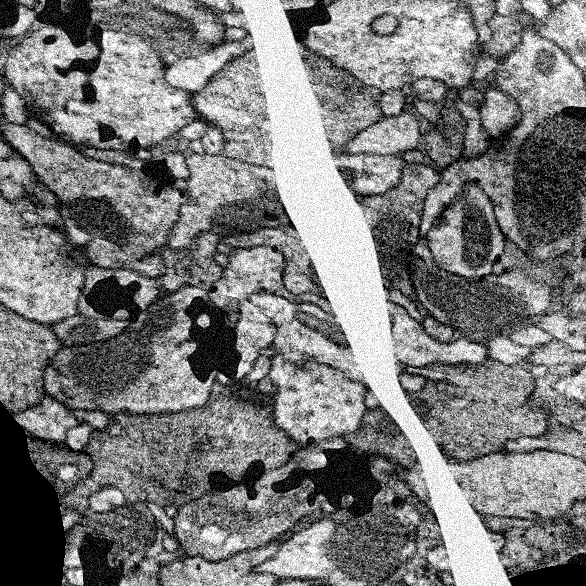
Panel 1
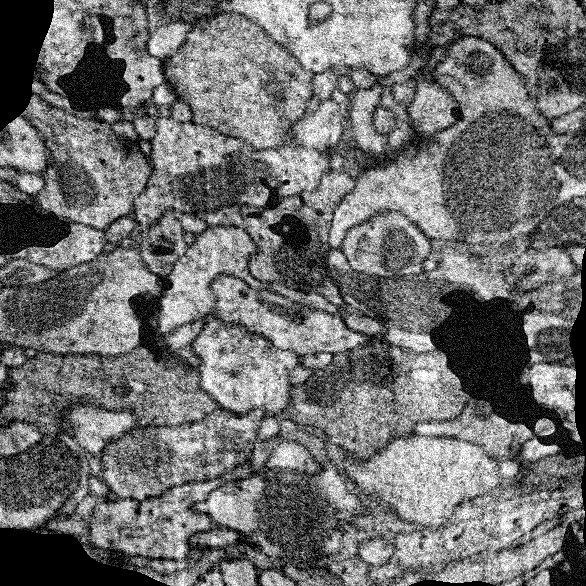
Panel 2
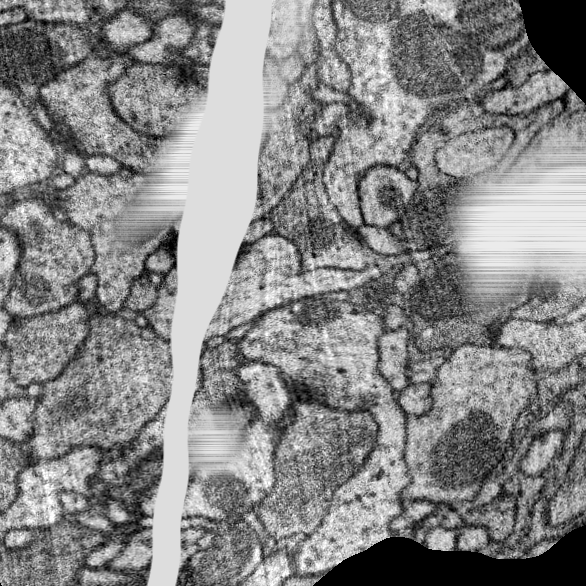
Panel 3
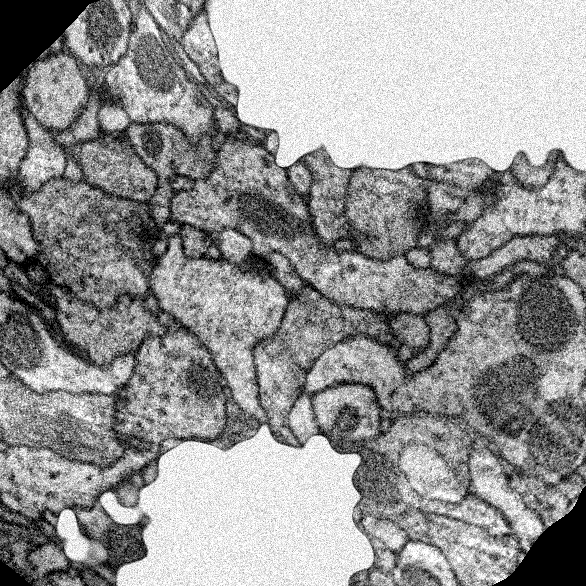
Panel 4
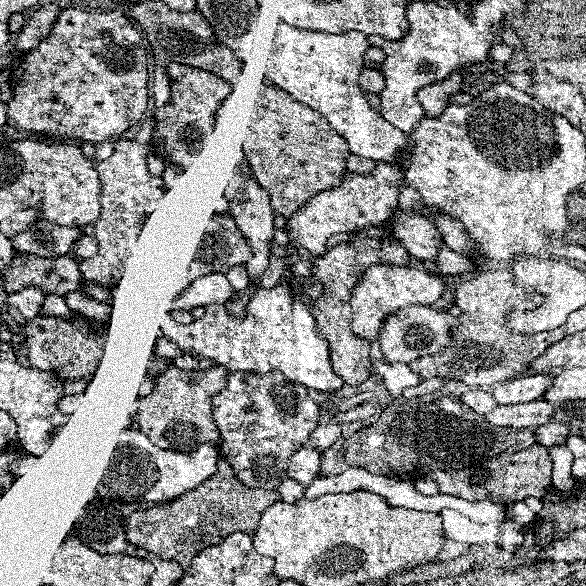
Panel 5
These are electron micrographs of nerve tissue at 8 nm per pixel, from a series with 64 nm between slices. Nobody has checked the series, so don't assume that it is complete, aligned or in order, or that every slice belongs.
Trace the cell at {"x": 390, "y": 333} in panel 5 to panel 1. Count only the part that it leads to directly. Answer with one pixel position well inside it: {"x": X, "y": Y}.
{"x": 466, "y": 241}

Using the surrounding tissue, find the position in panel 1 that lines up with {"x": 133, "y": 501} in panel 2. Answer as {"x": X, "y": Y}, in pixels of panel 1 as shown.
{"x": 203, "y": 564}

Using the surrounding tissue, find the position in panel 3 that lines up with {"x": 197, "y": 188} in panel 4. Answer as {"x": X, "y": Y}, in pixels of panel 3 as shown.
{"x": 100, "y": 271}

